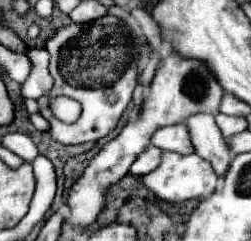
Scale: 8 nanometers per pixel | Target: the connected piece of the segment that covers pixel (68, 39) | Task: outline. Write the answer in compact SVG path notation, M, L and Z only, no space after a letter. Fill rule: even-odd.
M95 21L87 25L71 23L69 27L59 29L45 43L45 49L51 53L49 73L55 79L51 99L65 95L81 103L79 119L69 125L59 121L53 115L51 101L47 97L39 99L41 115L49 119L51 123L49 133L59 143L73 145L73 143L85 143L85 141L99 141L101 137L109 135L131 101L135 81L137 81L137 59L149 53L149 45L143 35L131 35L117 21L109 25L103 25L103 23L105 21Z

